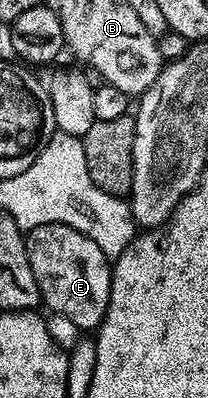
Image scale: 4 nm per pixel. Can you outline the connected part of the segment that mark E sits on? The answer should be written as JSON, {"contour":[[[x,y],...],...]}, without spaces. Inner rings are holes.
{"contour":[[[44,223],[25,235],[25,248],[31,261],[31,273],[39,285],[41,303],[57,315],[74,323],[81,333],[93,333],[107,313],[111,293],[111,261],[83,233],[65,223]]]}

